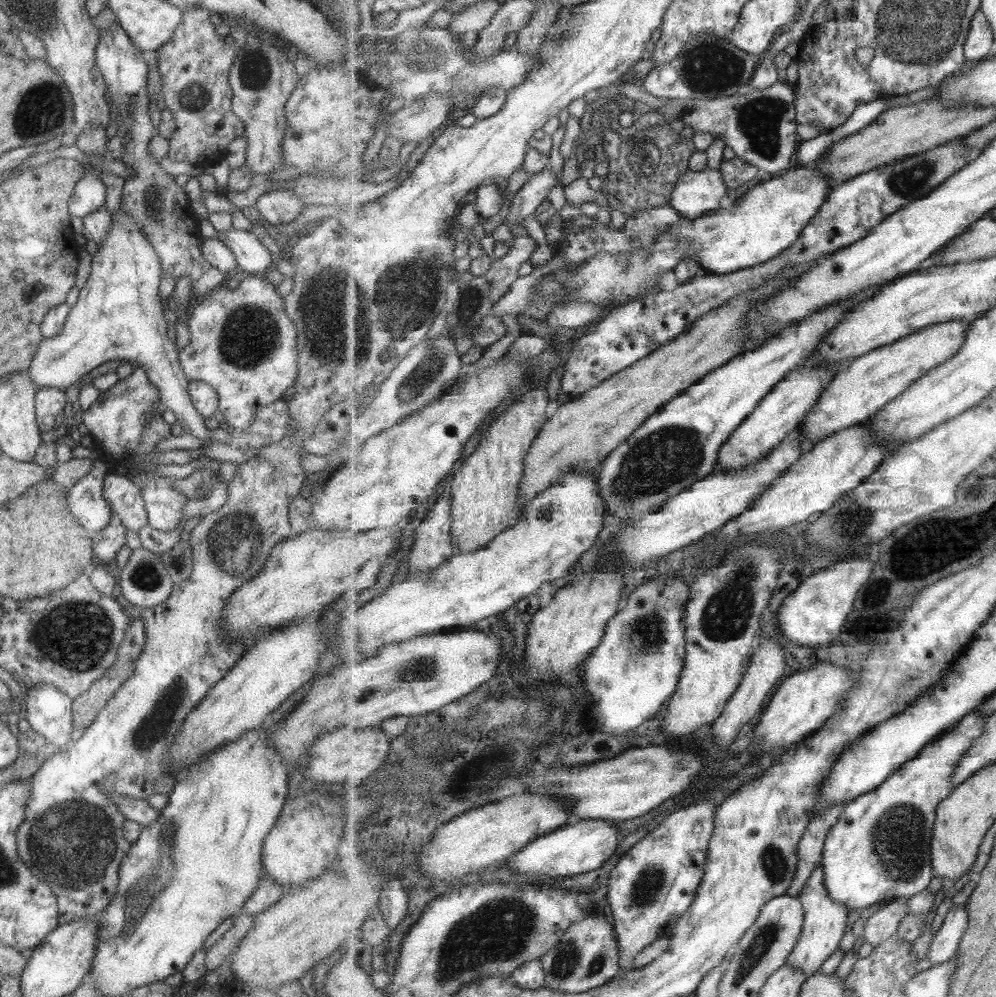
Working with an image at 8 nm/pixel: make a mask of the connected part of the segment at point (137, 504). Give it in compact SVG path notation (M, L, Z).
M108 472L103 477L103 501L116 514L126 529L138 531L147 523L146 510L141 499L140 488L123 474Z

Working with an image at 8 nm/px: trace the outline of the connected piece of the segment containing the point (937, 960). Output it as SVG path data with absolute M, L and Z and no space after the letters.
M967 904L950 908L942 927L930 944L927 958L932 966L943 965L957 956L963 937L969 928L969 908Z

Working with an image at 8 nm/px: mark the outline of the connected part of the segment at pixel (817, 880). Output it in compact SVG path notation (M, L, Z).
M821 863L818 864L812 877L807 881L799 900L803 903L803 910L806 911L806 921L803 926L802 938L799 939L798 946L795 946L787 965L805 972L807 978L810 979L820 972L823 964L842 945L843 938L848 932L847 922L849 922L850 910L845 904L835 902L831 898L831 893L828 892L824 881L824 870Z

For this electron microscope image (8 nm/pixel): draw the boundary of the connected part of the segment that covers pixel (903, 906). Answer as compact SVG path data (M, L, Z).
M901 898L883 903L875 913L866 921L864 930L864 942L871 944L873 948L881 946L881 942L887 942L901 926L901 920L907 916L910 898Z

